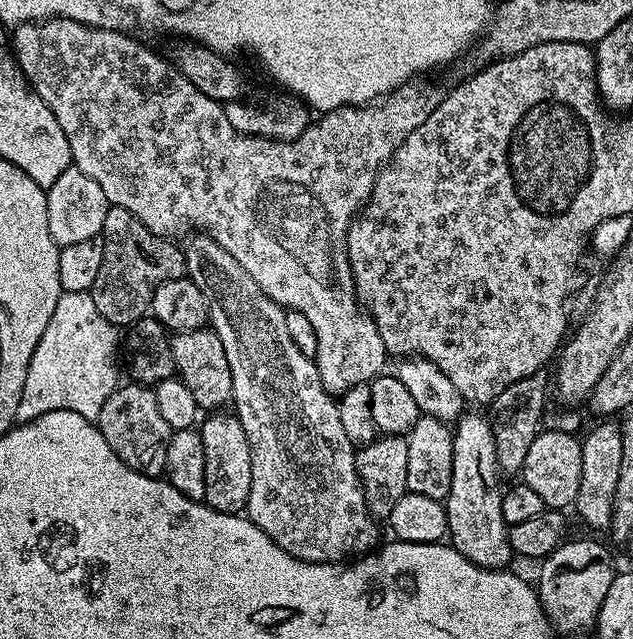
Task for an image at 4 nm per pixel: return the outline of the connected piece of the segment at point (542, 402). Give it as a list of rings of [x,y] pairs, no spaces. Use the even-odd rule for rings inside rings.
[[[539,372],[532,376],[524,376],[524,380],[516,380],[516,384],[508,384],[496,396],[493,401],[488,404],[486,415],[490,421],[494,439],[497,442],[497,464],[501,473],[517,475],[524,464],[524,456],[528,456],[528,447],[532,445],[532,440],[536,440],[536,436],[543,429],[542,413],[546,410],[546,382],[548,386],[548,378],[545,373]]]

